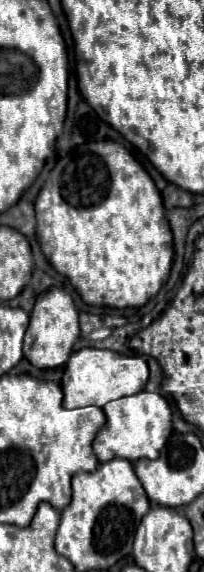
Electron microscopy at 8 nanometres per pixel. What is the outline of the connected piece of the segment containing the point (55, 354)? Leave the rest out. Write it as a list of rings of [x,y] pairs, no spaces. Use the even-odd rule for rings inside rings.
[[[50,288],[36,298],[34,310],[30,314],[30,326],[24,336],[24,358],[36,368],[64,366],[72,354],[78,334],[78,312],[70,294],[66,294],[62,288]]]

